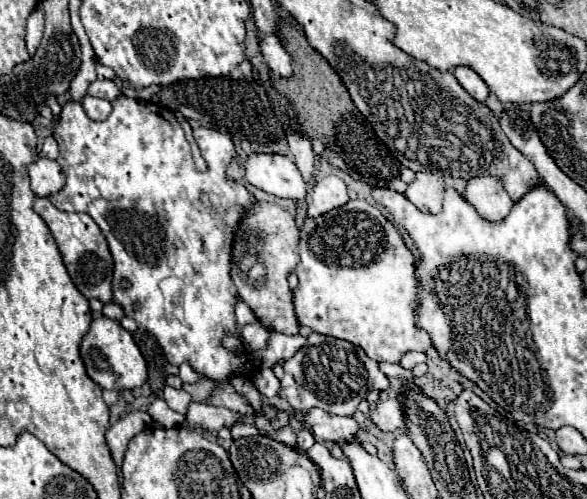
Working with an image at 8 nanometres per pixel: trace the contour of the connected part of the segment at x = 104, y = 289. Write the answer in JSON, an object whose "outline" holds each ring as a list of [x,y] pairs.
{"outline":[[[35,199],[33,205],[35,213],[41,215],[41,219],[47,223],[51,235],[57,241],[57,247],[61,251],[63,263],[75,283],[75,287],[87,297],[87,299],[99,299],[101,303],[109,303],[113,301],[113,293],[111,293],[111,279],[113,279],[113,259],[107,247],[105,237],[101,235],[99,227],[95,225],[95,221],[83,213],[65,213],[59,211],[57,207],[51,205],[49,199]]]}

